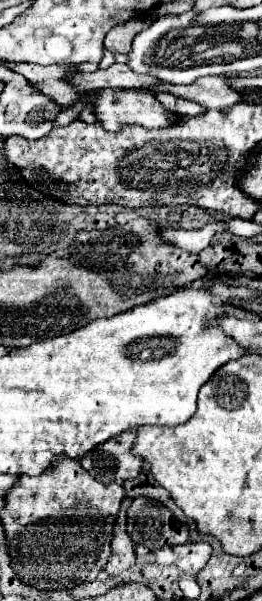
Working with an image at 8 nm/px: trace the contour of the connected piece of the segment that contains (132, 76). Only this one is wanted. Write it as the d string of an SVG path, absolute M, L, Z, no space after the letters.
M112 64L106 70L96 70L94 74L80 74L80 86L94 90L96 86L104 88L154 88L164 84L160 78L150 74L138 74L130 70L128 64Z

